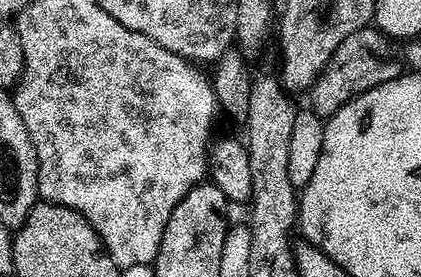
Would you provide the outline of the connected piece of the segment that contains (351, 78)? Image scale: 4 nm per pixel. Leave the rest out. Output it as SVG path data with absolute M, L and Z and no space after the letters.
M375 26L358 28L337 50L333 50L333 58L325 66L325 70L315 80L315 85L309 90L310 107L324 118L330 118L341 106L345 106L353 98L373 91L377 86L389 82L393 78L404 75L405 64L400 53L393 45L383 48L383 56L373 41L381 36L380 29Z

